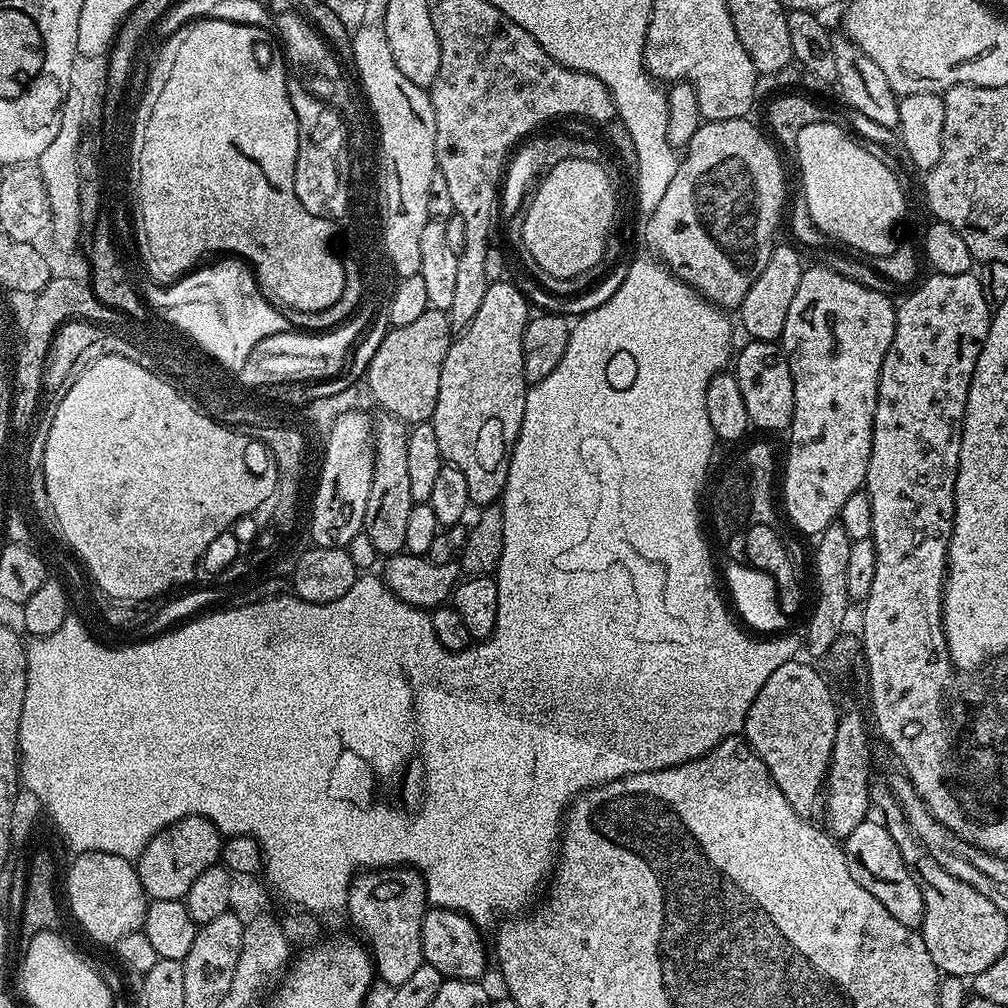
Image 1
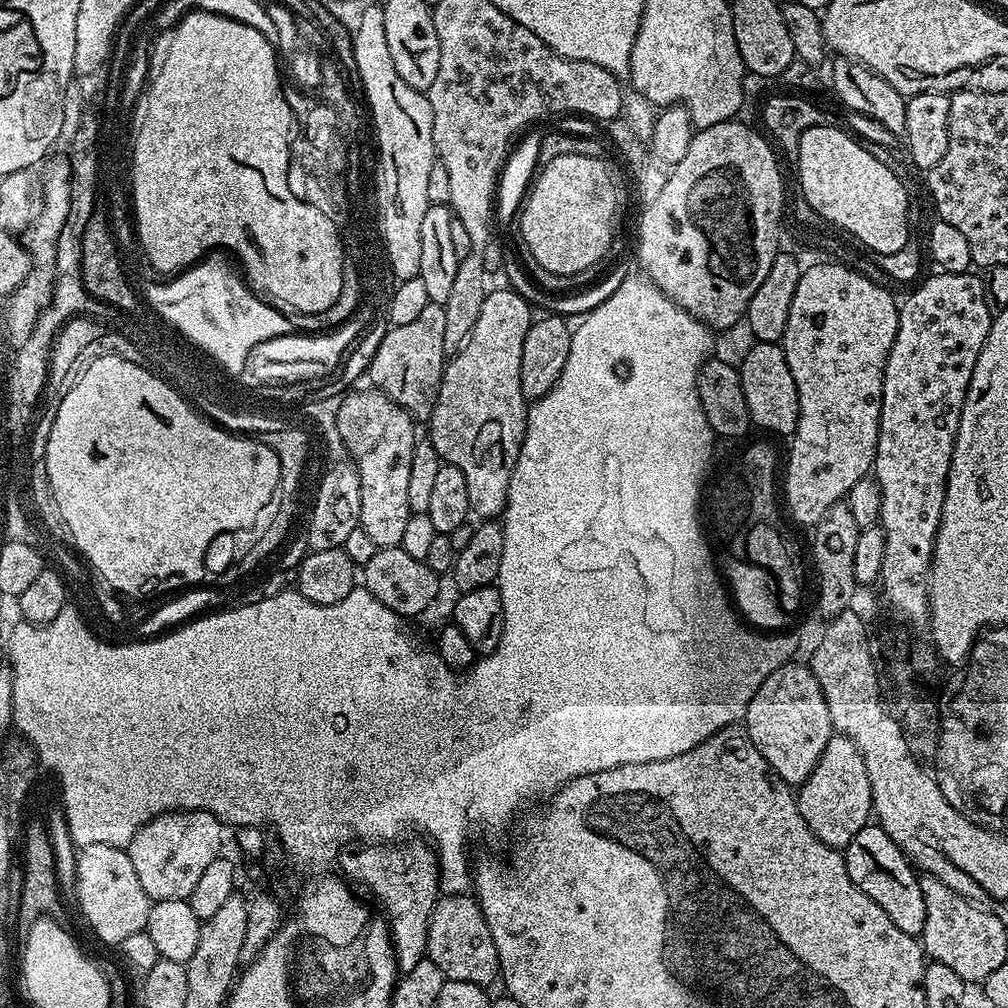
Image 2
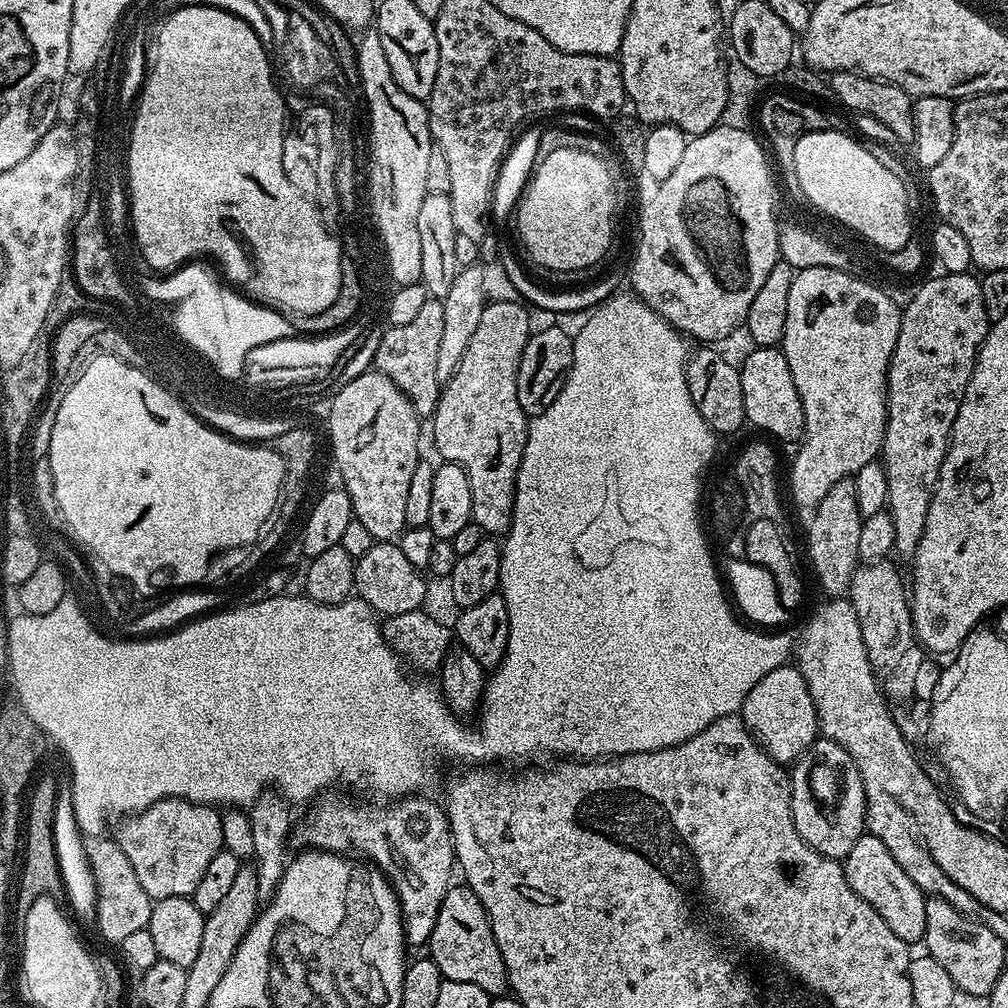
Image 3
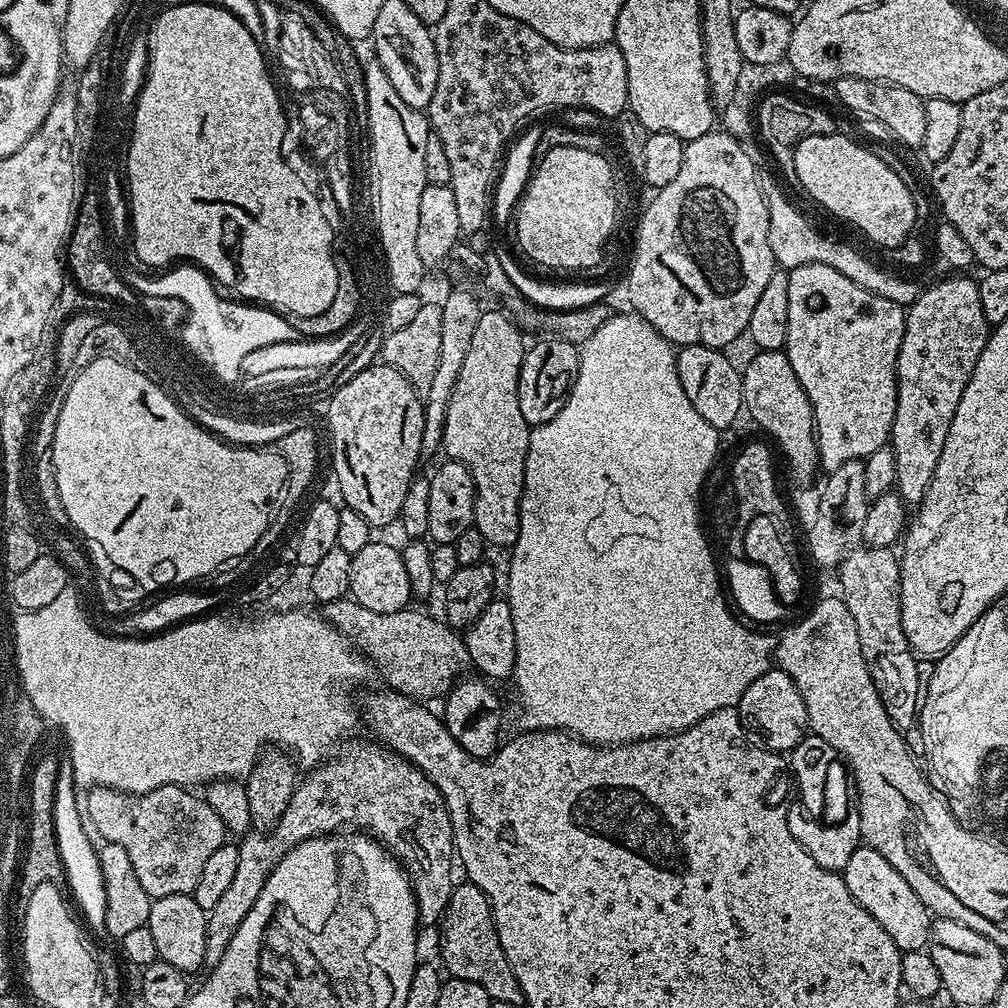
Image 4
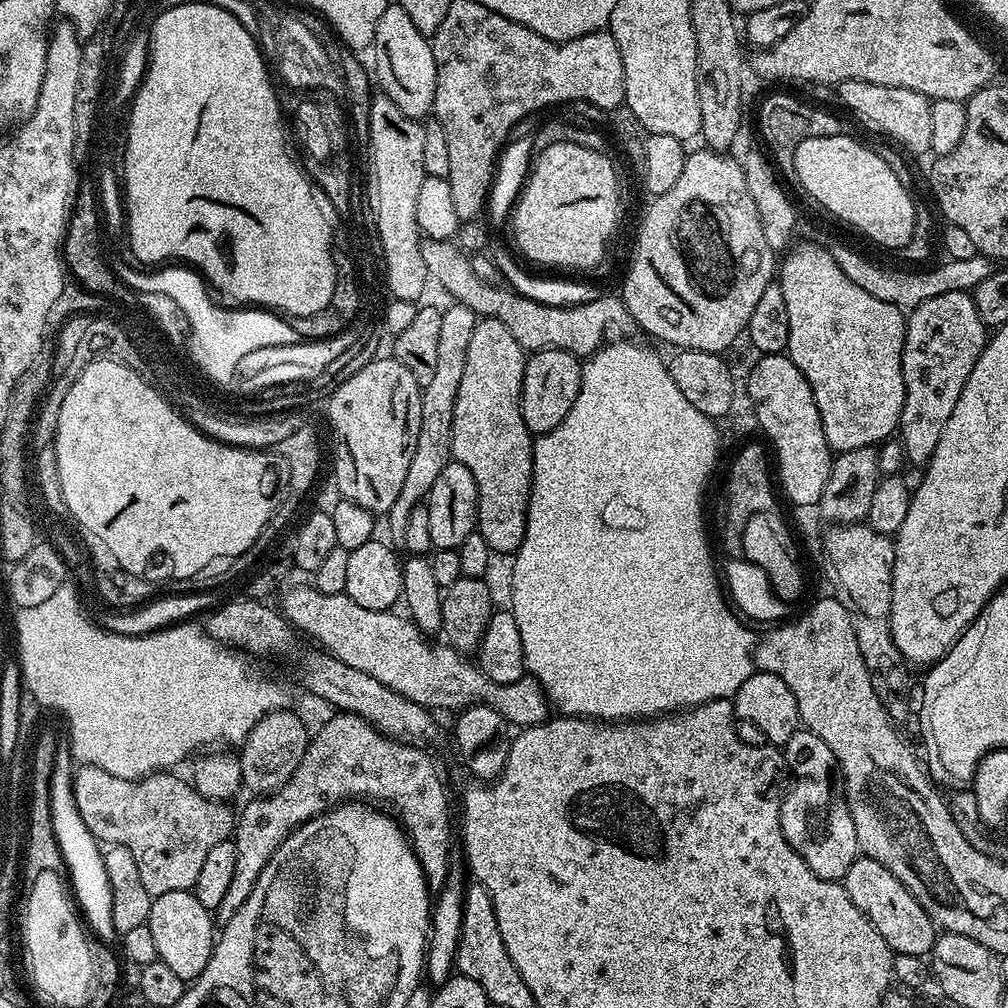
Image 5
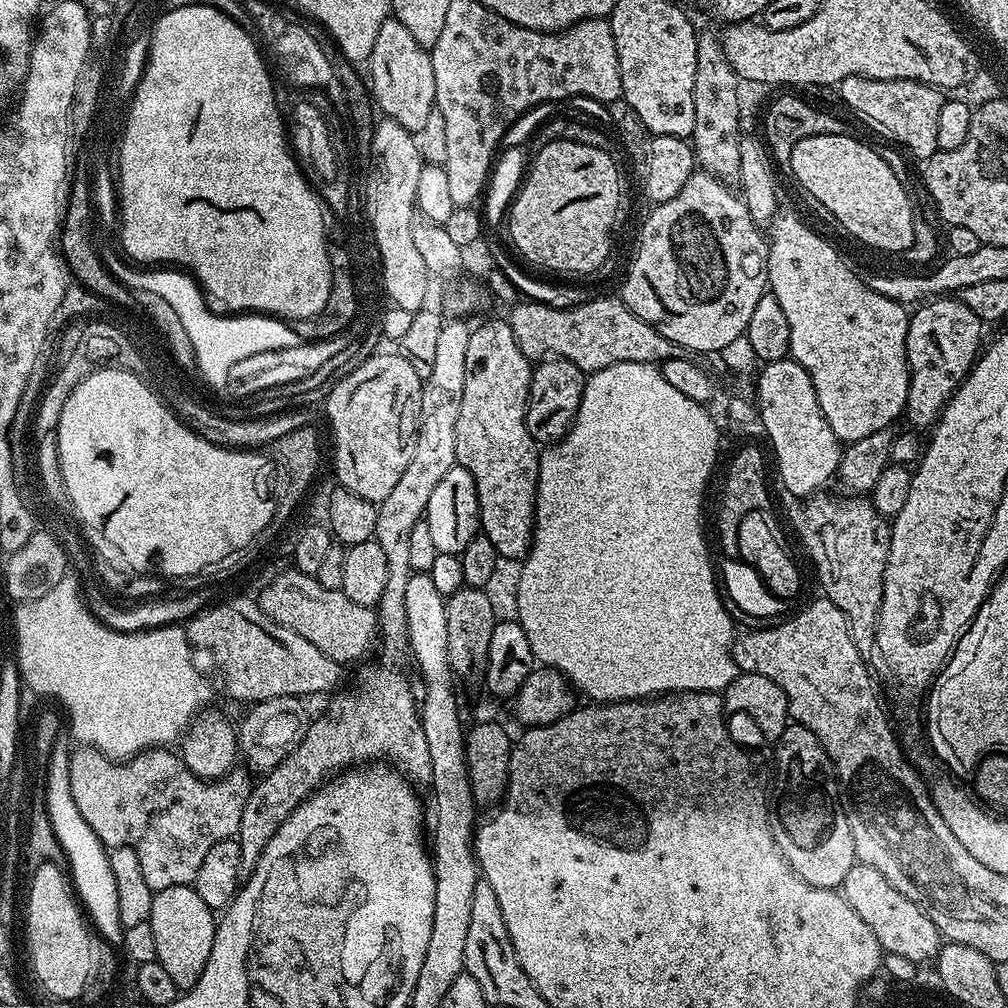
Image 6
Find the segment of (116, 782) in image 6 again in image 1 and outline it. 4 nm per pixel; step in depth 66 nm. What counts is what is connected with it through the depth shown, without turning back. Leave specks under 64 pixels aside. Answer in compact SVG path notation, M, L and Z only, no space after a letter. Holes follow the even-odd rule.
M187 816L157 834L135 861L138 878L152 900L183 900L198 874L221 859L222 834L212 820Z

